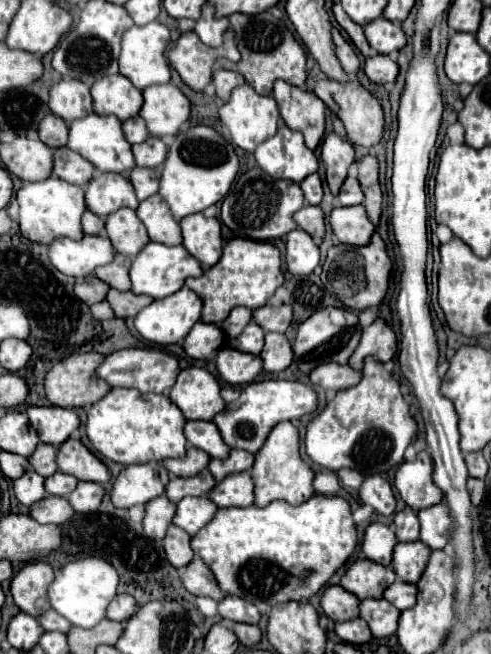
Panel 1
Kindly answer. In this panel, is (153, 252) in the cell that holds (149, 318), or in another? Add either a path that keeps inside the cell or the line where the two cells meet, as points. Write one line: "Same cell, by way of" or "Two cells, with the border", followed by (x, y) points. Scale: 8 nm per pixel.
Two cells, with the border (154, 300), (167, 298), (167, 296), (171, 296), (171, 294), (177, 293), (185, 285)

